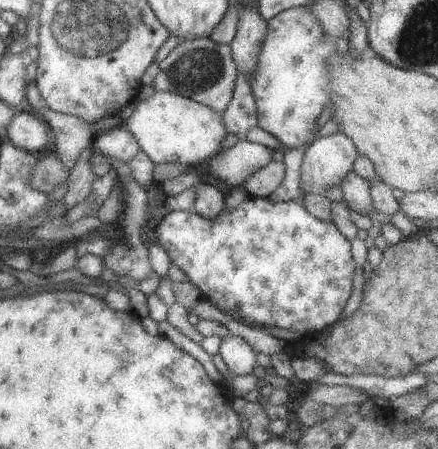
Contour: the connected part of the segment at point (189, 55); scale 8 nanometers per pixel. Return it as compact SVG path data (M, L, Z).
M209 37L179 41L159 62L151 85L156 91L170 92L222 113L230 101L237 74L229 45L218 44Z

